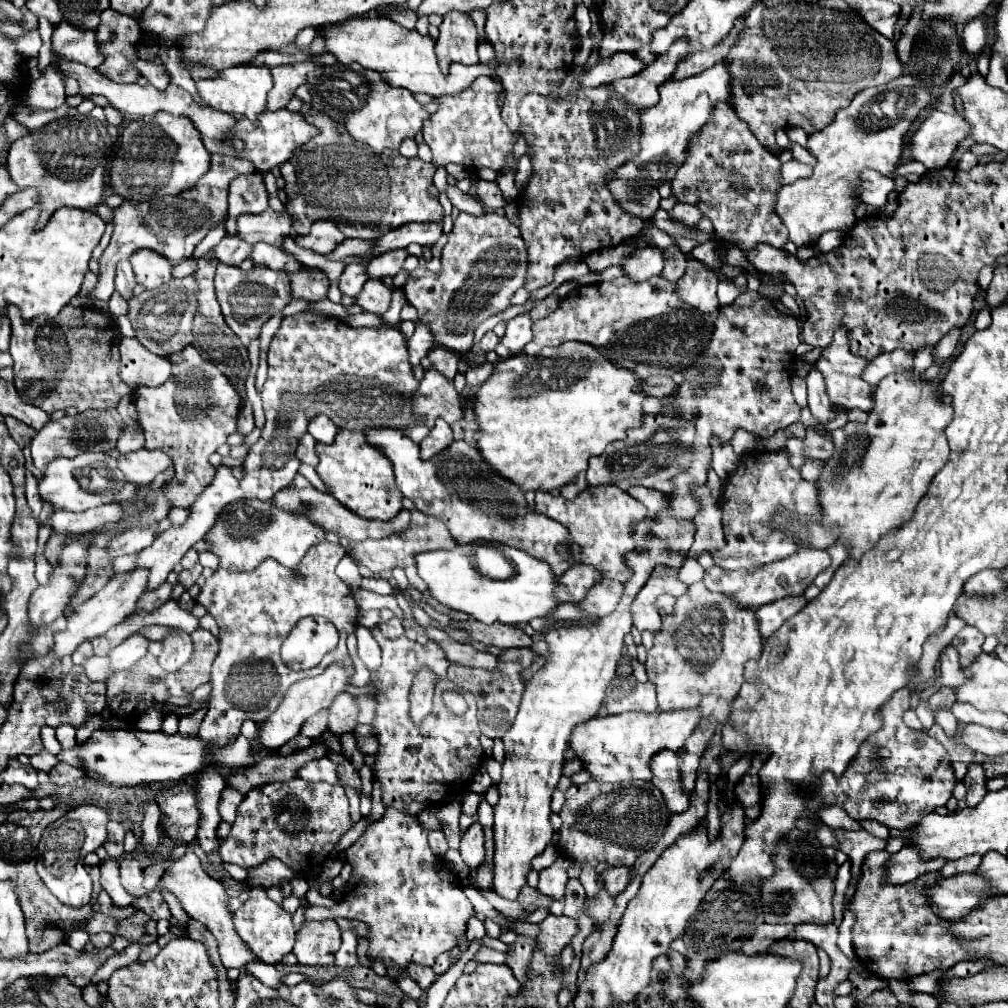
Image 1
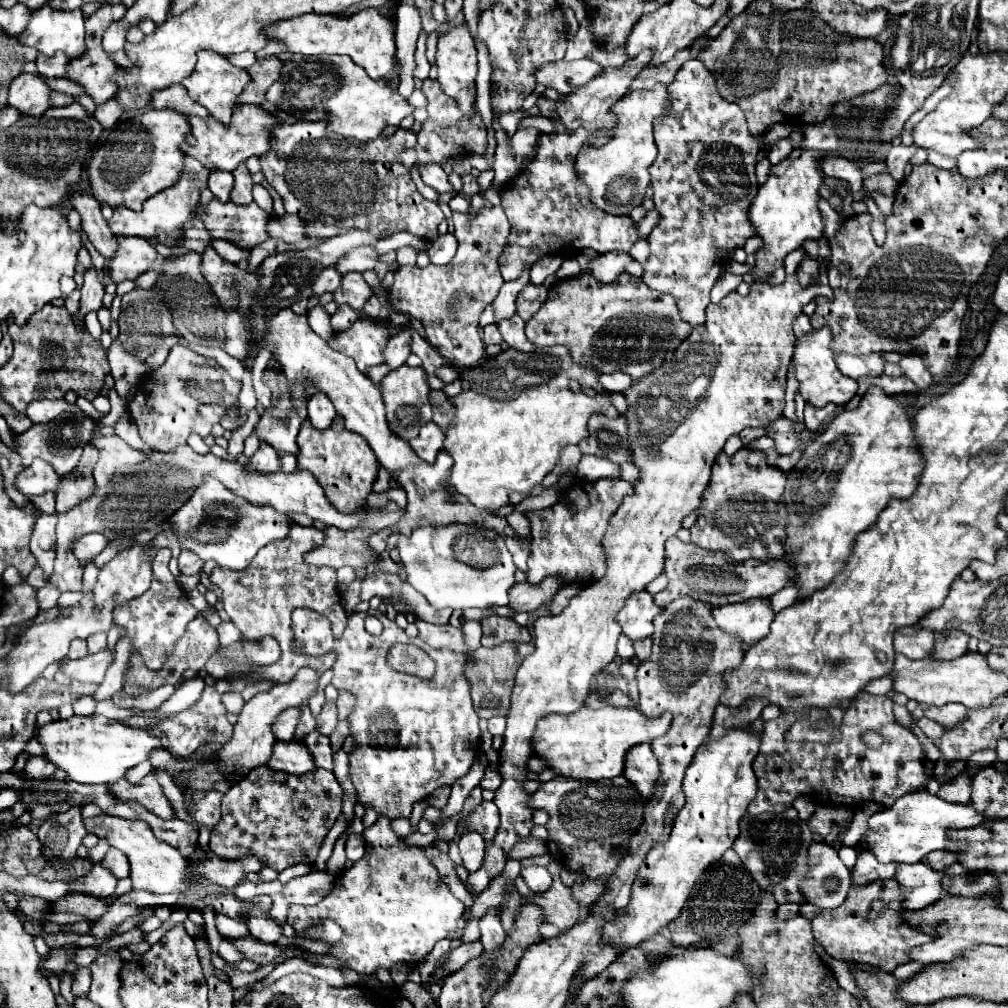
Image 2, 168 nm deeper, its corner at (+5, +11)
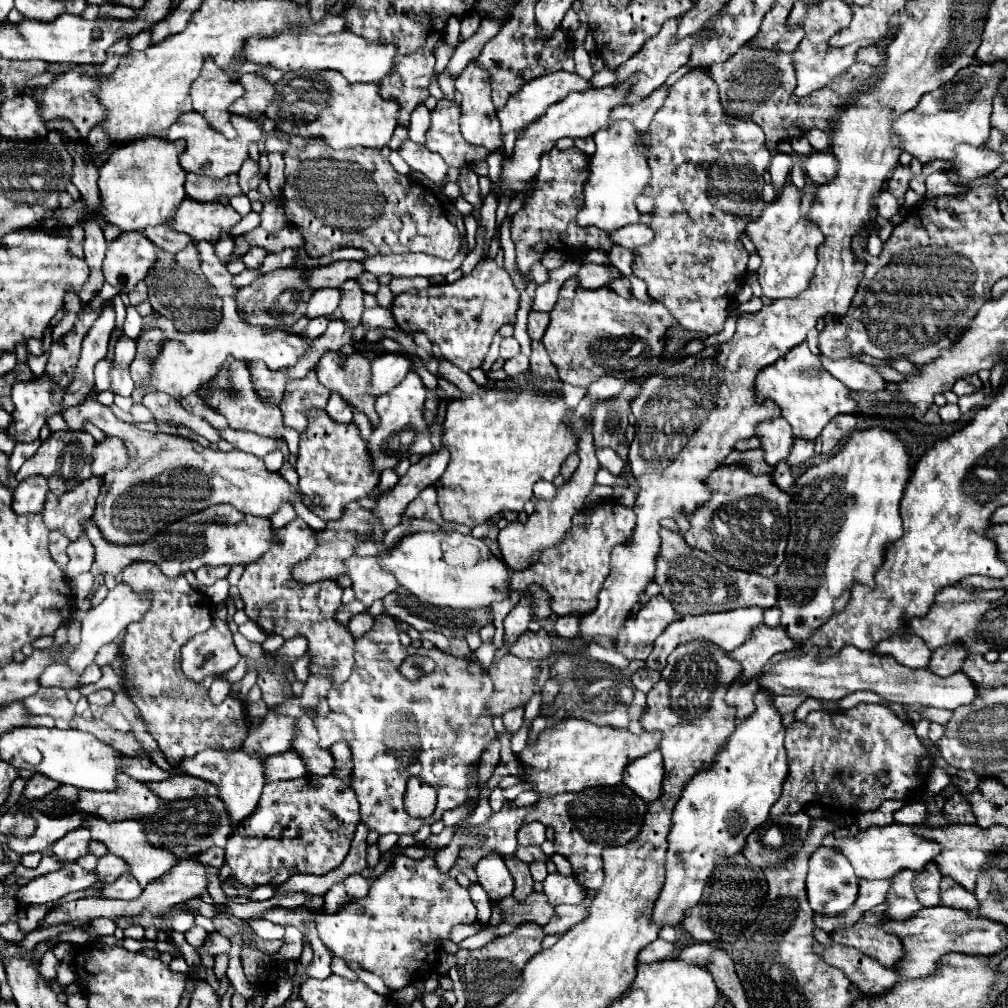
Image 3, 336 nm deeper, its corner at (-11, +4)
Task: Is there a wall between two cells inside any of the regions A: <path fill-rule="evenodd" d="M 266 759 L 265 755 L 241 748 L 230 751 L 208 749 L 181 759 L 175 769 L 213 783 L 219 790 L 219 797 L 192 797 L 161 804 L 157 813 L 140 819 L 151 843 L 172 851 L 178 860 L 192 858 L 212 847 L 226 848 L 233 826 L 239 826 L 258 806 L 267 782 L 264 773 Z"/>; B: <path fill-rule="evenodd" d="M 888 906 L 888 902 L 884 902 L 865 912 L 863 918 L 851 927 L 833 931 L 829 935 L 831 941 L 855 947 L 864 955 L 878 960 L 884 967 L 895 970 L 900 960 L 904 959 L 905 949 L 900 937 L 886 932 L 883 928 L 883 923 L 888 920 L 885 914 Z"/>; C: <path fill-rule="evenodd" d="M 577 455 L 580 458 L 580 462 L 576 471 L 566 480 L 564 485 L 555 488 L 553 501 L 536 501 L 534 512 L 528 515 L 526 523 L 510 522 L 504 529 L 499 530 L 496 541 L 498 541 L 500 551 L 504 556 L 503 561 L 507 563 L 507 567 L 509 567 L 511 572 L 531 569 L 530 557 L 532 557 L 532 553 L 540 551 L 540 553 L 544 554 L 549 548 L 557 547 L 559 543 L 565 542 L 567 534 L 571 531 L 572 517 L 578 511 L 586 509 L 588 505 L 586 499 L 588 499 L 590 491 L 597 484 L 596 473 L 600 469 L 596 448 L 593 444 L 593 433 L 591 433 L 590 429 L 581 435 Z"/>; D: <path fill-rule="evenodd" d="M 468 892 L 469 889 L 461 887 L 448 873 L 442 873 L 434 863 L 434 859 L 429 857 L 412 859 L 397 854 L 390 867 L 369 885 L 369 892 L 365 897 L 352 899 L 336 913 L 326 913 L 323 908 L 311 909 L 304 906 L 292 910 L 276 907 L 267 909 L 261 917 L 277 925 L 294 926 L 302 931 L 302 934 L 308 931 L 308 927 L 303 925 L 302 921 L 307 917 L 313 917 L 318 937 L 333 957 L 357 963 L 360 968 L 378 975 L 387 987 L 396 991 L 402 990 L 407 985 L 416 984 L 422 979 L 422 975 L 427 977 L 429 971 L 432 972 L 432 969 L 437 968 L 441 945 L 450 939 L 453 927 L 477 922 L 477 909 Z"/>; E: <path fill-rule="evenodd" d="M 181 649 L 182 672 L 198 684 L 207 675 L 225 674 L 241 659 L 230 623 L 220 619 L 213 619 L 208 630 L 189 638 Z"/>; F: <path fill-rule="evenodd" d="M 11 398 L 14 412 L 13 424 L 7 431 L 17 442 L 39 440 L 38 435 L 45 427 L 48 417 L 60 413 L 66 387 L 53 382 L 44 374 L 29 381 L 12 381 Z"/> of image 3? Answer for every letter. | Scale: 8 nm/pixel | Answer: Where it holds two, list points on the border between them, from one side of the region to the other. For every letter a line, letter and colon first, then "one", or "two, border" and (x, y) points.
A: two, border (219, 797), (227, 809), (228, 817), (233, 825)
B: one
C: one
D: one
E: one
F: one

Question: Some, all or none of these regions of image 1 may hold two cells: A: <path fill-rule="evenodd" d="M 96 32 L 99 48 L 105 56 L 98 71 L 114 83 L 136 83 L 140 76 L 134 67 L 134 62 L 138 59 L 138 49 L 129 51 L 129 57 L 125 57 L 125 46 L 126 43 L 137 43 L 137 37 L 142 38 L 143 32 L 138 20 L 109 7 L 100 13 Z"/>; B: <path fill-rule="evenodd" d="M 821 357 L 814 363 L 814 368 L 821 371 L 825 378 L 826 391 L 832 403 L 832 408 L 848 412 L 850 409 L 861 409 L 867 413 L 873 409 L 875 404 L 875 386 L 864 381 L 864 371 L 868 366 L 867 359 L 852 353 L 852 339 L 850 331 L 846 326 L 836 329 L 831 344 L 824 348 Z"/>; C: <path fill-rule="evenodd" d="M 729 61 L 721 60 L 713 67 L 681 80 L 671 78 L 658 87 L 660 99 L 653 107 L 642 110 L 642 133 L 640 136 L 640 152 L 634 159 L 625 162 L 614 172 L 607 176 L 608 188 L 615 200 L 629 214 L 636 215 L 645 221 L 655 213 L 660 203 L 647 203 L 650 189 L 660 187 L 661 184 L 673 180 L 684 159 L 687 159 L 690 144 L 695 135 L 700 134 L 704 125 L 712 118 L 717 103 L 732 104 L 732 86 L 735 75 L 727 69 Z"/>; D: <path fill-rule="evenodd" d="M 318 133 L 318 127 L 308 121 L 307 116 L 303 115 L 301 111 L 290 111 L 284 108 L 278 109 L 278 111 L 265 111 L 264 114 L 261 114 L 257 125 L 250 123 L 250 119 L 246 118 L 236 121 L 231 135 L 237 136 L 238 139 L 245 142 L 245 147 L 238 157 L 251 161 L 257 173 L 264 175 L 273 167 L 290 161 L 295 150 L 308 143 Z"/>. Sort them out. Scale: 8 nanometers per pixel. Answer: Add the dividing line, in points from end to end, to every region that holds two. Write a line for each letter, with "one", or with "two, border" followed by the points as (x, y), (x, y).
A: one
B: one
C: one
D: one

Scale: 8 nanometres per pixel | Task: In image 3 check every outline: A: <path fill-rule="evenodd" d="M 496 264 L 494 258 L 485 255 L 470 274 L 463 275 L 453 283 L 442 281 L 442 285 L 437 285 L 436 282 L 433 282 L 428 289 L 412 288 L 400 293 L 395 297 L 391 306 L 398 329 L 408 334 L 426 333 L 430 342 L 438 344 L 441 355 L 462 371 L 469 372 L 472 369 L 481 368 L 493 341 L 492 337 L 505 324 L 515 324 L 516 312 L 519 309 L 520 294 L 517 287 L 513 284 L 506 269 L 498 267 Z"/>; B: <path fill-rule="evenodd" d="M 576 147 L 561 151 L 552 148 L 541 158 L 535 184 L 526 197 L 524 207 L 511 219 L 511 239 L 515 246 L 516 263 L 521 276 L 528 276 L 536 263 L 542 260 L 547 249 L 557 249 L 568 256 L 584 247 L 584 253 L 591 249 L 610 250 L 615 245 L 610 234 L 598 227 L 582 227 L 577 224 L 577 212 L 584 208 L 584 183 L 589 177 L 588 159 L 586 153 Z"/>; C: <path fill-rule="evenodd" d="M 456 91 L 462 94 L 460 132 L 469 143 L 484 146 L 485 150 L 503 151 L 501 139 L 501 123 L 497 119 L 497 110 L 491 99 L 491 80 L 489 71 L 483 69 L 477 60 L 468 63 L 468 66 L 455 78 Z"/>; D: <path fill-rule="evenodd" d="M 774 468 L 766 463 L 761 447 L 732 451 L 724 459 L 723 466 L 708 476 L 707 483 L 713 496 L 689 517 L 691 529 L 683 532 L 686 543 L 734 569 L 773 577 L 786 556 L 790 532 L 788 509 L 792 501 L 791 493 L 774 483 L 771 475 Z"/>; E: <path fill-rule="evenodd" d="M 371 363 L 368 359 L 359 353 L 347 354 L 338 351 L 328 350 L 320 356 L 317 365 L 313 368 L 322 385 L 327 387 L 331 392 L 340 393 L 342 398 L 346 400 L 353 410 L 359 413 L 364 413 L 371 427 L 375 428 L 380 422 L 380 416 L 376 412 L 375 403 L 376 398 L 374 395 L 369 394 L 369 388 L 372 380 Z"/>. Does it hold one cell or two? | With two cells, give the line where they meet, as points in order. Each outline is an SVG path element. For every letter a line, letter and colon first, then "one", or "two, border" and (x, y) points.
A: one
B: one
C: one
D: two, border (723, 464), (741, 462), (755, 474), (770, 474)
E: one

